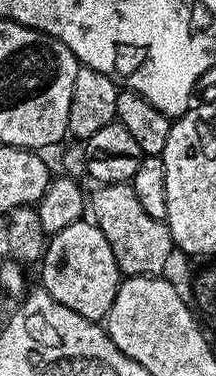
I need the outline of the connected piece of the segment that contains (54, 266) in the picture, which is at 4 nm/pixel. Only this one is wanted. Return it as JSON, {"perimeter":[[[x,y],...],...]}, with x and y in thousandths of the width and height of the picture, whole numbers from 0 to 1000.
{"perimeter":[[[380,580],[310,612],[273,612],[222,630],[208,678],[181,694],[190,710],[185,763],[255,793],[310,824],[347,824],[407,851],[481,854],[514,824],[514,803],[532,803],[532,782],[551,753],[551,721],[532,684],[444,596]]]}

